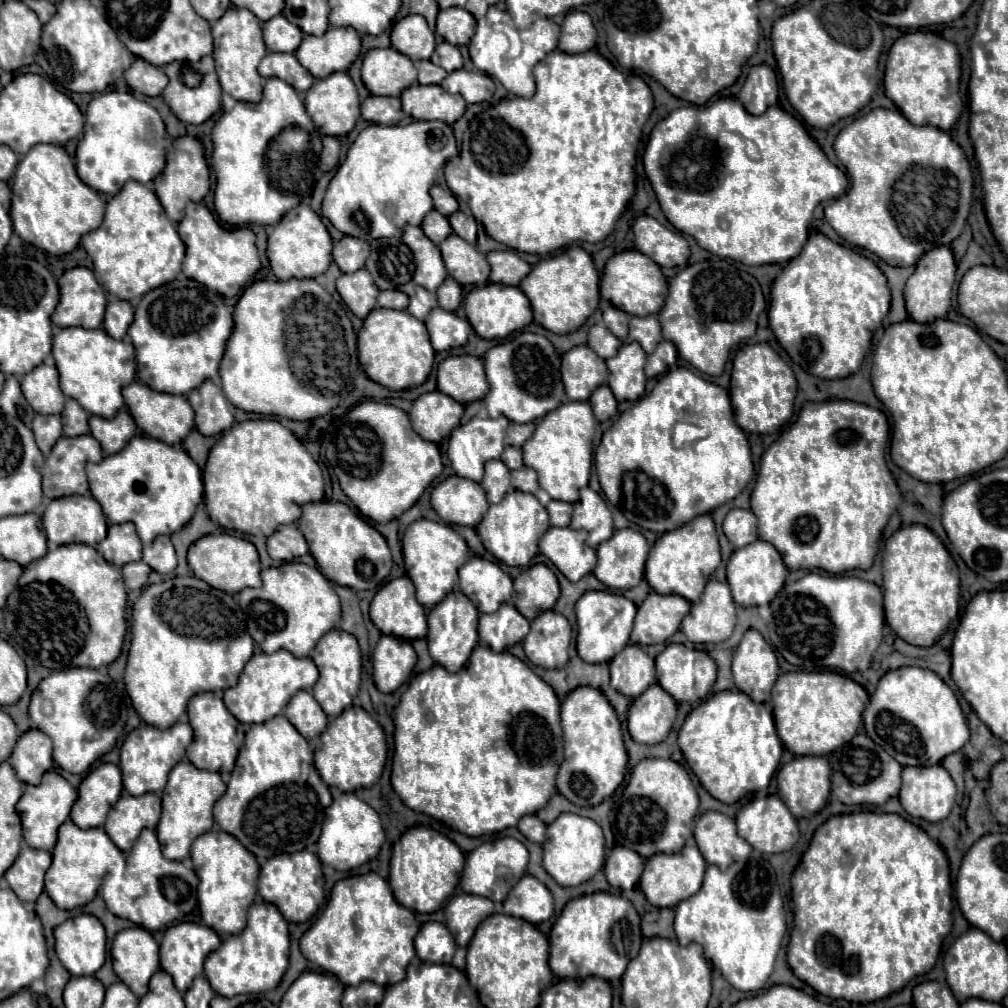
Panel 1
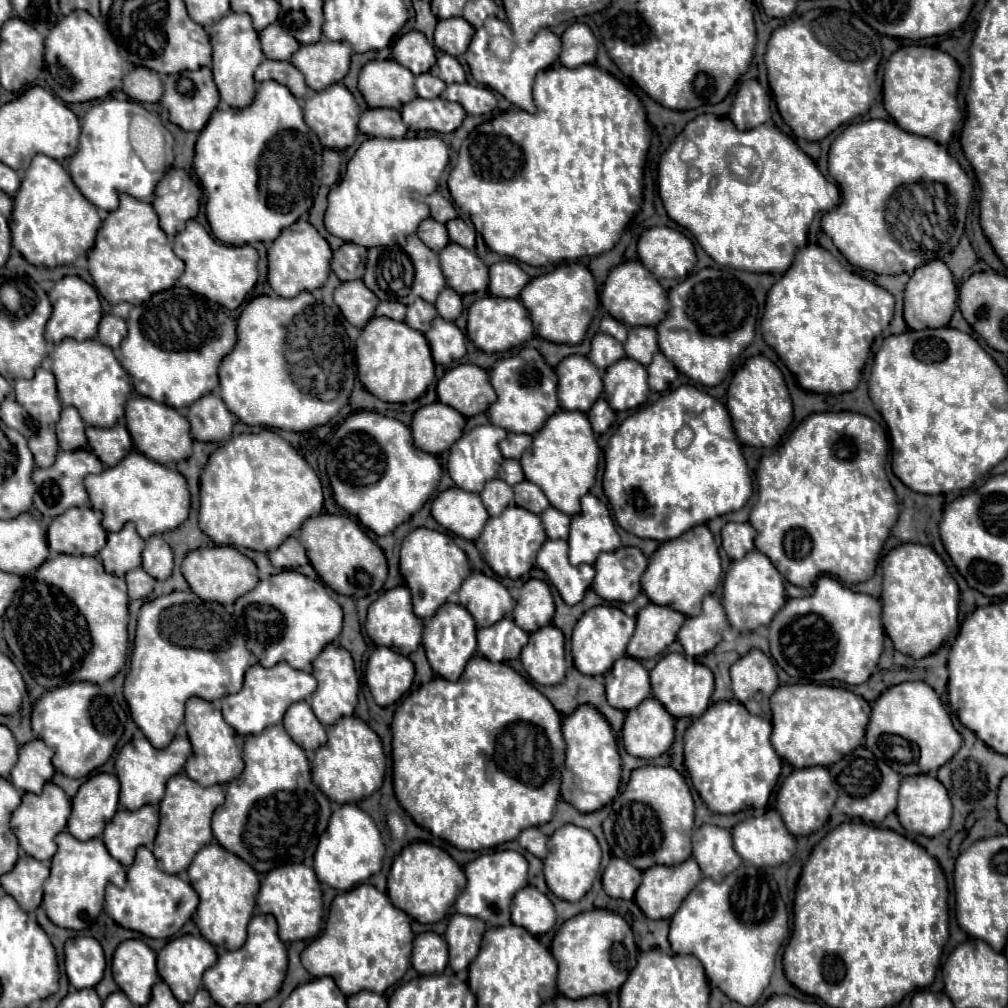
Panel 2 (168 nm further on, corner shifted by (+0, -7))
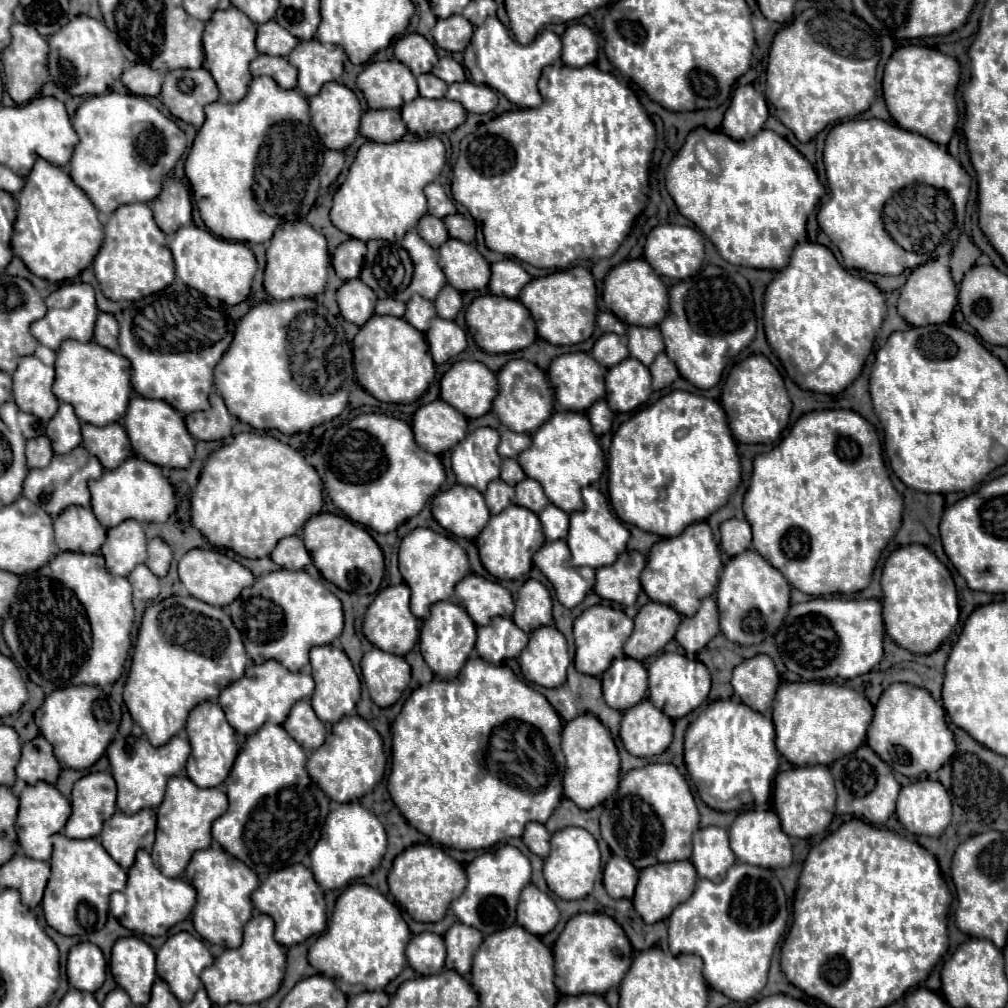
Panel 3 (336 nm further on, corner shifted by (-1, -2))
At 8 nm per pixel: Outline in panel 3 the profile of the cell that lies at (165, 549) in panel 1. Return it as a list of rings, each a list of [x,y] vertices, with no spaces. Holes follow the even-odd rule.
[[[153,538],[147,542],[147,550],[149,550],[149,558],[147,558],[147,566],[155,576],[165,576],[171,564],[171,548],[161,540],[161,538]]]

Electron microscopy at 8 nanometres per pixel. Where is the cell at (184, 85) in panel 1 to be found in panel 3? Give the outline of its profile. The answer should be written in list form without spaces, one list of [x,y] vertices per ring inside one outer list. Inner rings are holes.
[[[205,68],[197,70],[171,70],[165,74],[161,98],[165,108],[195,128],[205,122],[203,106],[219,98],[217,84]]]

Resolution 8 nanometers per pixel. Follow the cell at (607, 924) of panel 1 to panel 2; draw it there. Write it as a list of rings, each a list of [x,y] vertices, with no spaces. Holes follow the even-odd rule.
[[[592,909],[570,917],[552,939],[552,955],[558,963],[558,991],[568,999],[618,991],[632,971],[632,953],[638,953],[634,933],[618,913]]]

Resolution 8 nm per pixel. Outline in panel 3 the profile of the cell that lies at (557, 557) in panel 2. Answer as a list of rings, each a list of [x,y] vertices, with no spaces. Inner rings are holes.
[[[565,540],[545,542],[545,546],[533,556],[533,564],[553,584],[557,600],[565,608],[575,608],[593,590],[595,570],[589,566],[569,566],[569,546]]]

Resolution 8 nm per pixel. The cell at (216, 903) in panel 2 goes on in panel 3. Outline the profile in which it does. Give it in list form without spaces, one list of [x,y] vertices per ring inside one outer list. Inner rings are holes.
[[[221,848],[197,850],[185,870],[187,882],[197,890],[197,904],[193,908],[193,926],[209,944],[223,948],[237,948],[243,940],[243,926],[251,918],[251,894],[257,890],[259,880],[241,860],[229,856]]]

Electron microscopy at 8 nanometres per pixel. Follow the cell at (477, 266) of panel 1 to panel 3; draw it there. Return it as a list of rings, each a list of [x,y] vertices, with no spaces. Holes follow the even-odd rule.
[[[449,238],[445,246],[439,248],[439,266],[447,276],[447,282],[459,290],[483,290],[489,284],[489,264],[471,246],[461,240]]]

